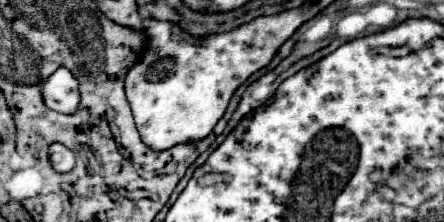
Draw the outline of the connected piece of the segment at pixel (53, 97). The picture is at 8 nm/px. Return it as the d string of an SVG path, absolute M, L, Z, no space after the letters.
M58 68L44 84L42 96L46 106L62 114L74 114L80 106L78 80L68 68Z

